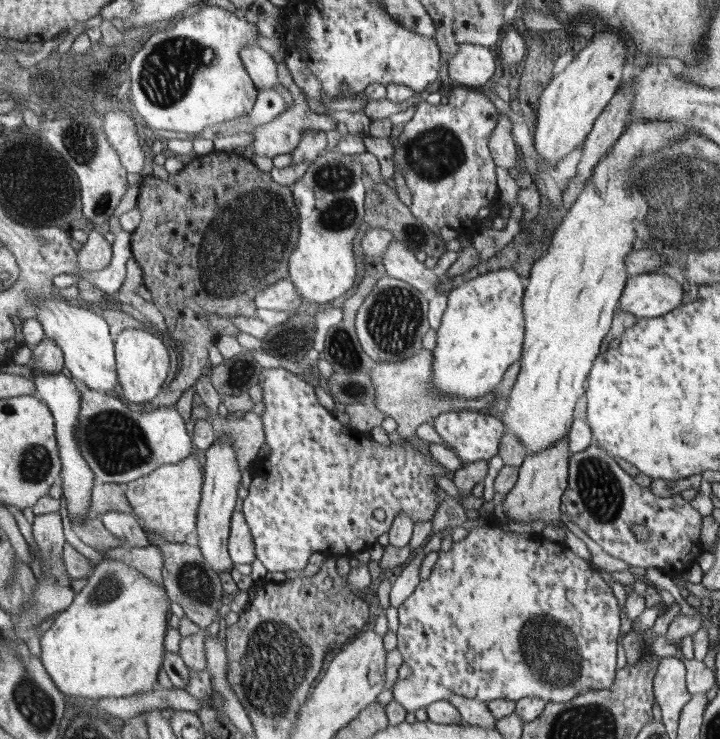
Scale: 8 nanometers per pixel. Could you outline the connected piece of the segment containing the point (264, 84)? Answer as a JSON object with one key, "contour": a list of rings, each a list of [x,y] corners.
{"contour":[[[246,45],[240,49],[240,60],[252,78],[253,84],[258,90],[271,88],[280,84],[277,74],[277,63],[268,52],[258,45]]]}

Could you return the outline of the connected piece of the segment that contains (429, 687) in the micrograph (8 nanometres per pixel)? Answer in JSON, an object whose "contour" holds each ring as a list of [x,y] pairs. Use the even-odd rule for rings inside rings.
{"contour":[[[414,676],[397,679],[392,687],[392,692],[394,700],[402,704],[408,713],[427,708],[436,701],[448,700],[448,697],[454,694],[452,690],[444,688],[434,680]]]}

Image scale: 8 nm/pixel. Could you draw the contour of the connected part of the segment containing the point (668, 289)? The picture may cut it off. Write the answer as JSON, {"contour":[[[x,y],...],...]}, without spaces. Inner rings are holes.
{"contour":[[[660,272],[644,273],[626,279],[626,288],[617,308],[634,314],[638,319],[654,318],[682,304],[686,288],[674,278]]]}

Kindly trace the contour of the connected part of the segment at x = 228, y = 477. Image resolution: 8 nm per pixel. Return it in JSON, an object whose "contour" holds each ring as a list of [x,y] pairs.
{"contour":[[[229,441],[214,443],[202,453],[204,461],[204,486],[201,488],[201,505],[198,508],[198,548],[202,550],[204,561],[218,576],[233,570],[233,560],[229,554],[229,536],[232,530],[233,513],[240,500],[237,496],[238,487],[242,484],[241,470],[238,469],[236,452]]]}

